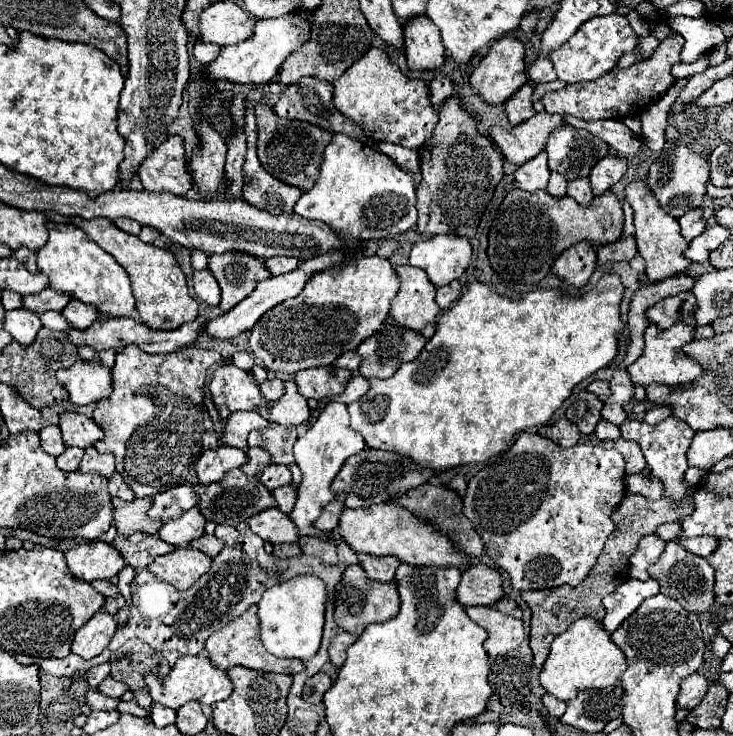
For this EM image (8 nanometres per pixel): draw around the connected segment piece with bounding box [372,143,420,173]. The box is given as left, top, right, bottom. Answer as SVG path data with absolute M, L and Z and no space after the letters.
M372 143L372 149L388 155L390 159L394 159L394 163L408 171L408 173L420 173L420 155L418 151L414 149L406 149L406 147L400 147L400 145L394 145L394 143Z

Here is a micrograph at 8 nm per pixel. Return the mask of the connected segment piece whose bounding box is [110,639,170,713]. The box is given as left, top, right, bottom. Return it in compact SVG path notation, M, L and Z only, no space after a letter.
M130 639L116 653L112 653L110 665L110 677L124 681L128 689L134 693L134 701L150 713L152 699L148 697L148 689L144 689L144 673L154 671L160 675L168 675L168 661L160 653L156 653L148 643L140 639Z

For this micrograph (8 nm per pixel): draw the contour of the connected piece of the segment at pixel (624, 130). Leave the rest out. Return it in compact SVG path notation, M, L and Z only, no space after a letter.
M566 117L566 123L576 129L586 129L594 137L600 137L610 149L614 149L620 157L636 155L644 143L642 137L633 133L620 119L602 119L598 121L580 121L576 117Z

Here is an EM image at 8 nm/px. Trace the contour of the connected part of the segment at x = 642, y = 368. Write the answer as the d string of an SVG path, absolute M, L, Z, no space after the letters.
M676 323L672 329L668 331L660 331L656 325L648 325L648 329L644 331L644 353L632 363L628 365L628 373L634 385L642 385L648 387L650 383L664 383L664 385L680 385L680 383L690 383L696 379L696 375L700 373L700 365L692 359L688 359L686 355L682 355L682 347L694 339L694 329L688 327L686 323Z

